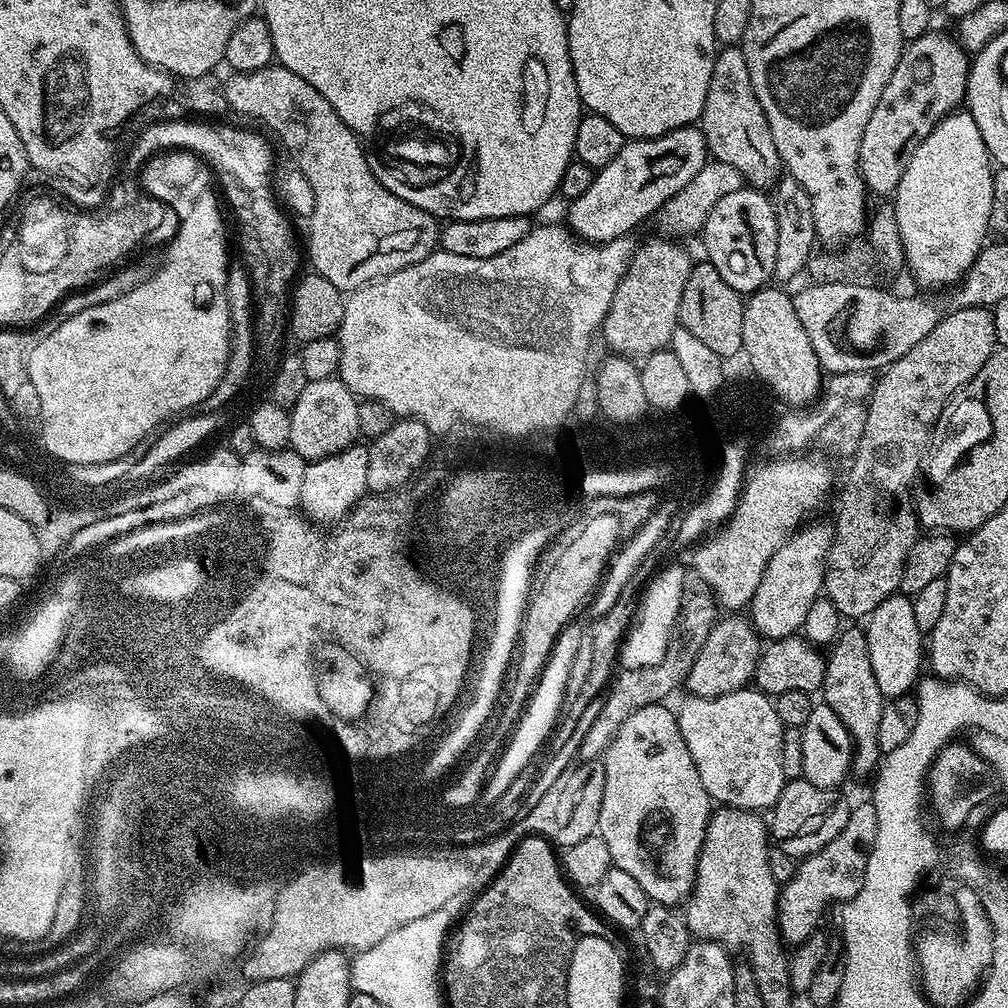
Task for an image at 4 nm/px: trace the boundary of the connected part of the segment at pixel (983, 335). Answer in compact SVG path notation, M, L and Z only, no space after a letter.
M958 308L943 316L938 326L934 326L914 350L902 354L898 362L879 373L875 388L866 400L866 426L857 452L850 460L852 469L848 472L848 481L840 492L840 513L834 519L832 545L824 565L822 592L834 602L841 617L867 618L879 604L886 602L886 598L897 595L906 558L918 539L914 485L936 420L948 405L948 400L961 386L970 382L978 370L982 370L997 347L992 308Z

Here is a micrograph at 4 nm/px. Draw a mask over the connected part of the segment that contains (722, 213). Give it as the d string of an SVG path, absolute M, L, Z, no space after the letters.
M751 186L734 190L734 194L726 194L726 198L722 198L718 206L710 210L702 229L707 263L712 264L714 270L722 274L722 279L741 294L759 292L773 279L774 257L778 251L778 222L772 209L772 200L764 196L767 195L761 189Z

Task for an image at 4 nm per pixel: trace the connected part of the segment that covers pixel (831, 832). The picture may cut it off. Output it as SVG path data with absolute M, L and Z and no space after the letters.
M803 778L789 779L782 794L778 794L778 802L770 809L771 843L794 858L805 858L822 850L838 837L847 822L850 804L840 794L834 788L810 786Z

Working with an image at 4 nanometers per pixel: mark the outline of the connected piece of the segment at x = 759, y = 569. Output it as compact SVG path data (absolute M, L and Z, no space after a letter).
M781 455L762 465L753 476L751 473L740 489L736 509L715 529L716 536L701 539L691 549L691 571L696 571L699 581L709 588L721 609L728 608L724 610L736 614L751 605L770 558L827 502L832 468L823 455L808 455Z

